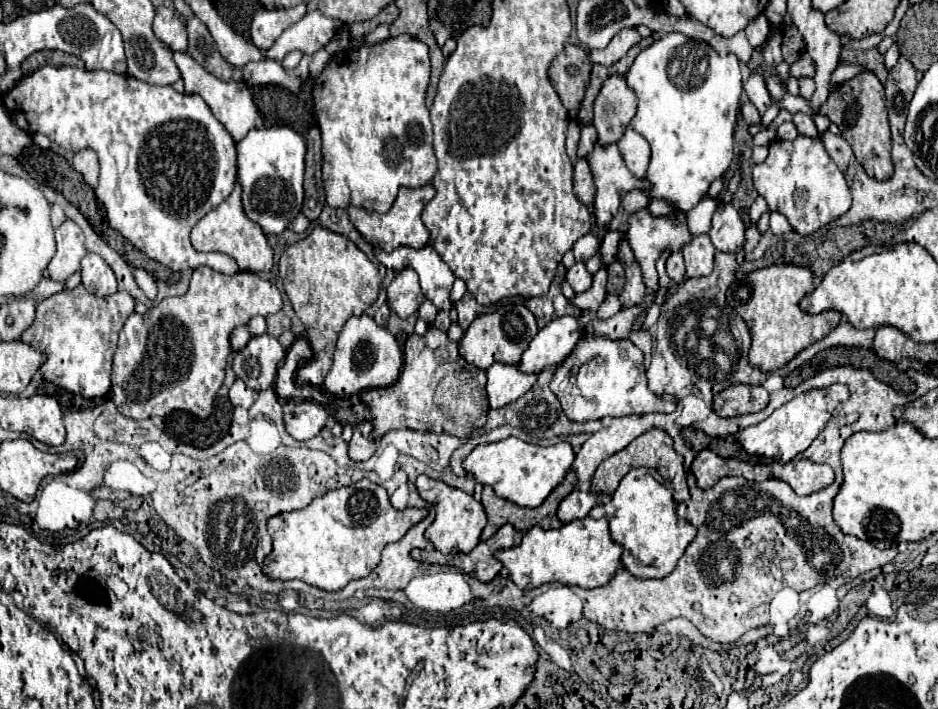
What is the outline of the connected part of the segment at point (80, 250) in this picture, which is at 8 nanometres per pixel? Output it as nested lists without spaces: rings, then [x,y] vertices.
[[[66,220],[60,228],[56,228],[56,244],[58,250],[48,264],[48,274],[56,282],[66,282],[74,272],[80,270],[80,260],[88,252],[80,226]]]

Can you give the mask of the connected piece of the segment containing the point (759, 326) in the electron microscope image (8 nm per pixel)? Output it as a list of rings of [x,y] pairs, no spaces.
[[[770,266],[746,276],[740,276],[732,282],[726,294],[726,304],[750,324],[752,344],[748,352],[748,362],[756,366],[760,372],[774,372],[788,364],[798,352],[806,346],[822,340],[840,324],[840,312],[820,312],[808,314],[800,310],[800,300],[814,290],[812,272],[800,266]]]

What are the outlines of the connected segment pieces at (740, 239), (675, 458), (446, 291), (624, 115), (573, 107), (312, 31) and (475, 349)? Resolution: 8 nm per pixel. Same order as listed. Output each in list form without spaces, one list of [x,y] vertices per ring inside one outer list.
[[[722,204],[712,218],[712,228],[708,232],[712,244],[720,252],[738,252],[746,242],[746,226],[732,204]]]
[[[654,428],[654,430],[638,436],[636,440],[632,440],[624,450],[620,450],[614,456],[606,458],[598,466],[596,474],[592,476],[592,492],[594,494],[614,494],[614,490],[618,488],[620,480],[628,474],[628,470],[640,468],[640,466],[648,466],[648,468],[656,468],[658,472],[666,472],[666,480],[670,480],[670,484],[674,488],[674,500],[676,502],[686,502],[686,500],[690,500],[690,494],[688,494],[682,462],[684,460],[680,458],[680,454],[676,454],[674,448],[672,448],[672,438],[664,430],[656,430]]]
[[[378,244],[372,246],[374,256],[380,264],[384,264],[390,270],[402,270],[412,268],[420,276],[420,286],[424,296],[438,308],[438,310],[450,310],[450,290],[456,276],[448,268],[448,264],[438,256],[438,252],[428,244],[420,250],[410,246],[400,246],[392,250],[390,254],[384,252]]]
[[[610,76],[594,102],[592,124],[596,126],[598,132],[598,144],[600,146],[616,144],[624,136],[634,114],[636,94],[632,94],[622,76]]]
[[[566,44],[564,50],[550,64],[548,70],[550,82],[572,120],[580,110],[580,102],[590,82],[590,70],[592,70],[592,62],[588,58],[588,52],[574,44]]]
[[[318,10],[308,12],[300,22],[282,32],[276,44],[268,50],[268,58],[282,60],[288,52],[294,50],[300,50],[302,54],[314,54],[332,40],[332,34],[336,34],[340,26],[340,20],[324,18]]]
[[[510,302],[510,304],[500,306],[496,312],[478,316],[468,326],[468,330],[464,332],[464,338],[460,340],[460,356],[468,364],[474,364],[482,370],[492,366],[494,362],[514,366],[516,358],[520,358],[520,354],[528,348],[528,342],[536,336],[536,332],[538,332],[538,328],[536,328],[534,314],[526,306]]]

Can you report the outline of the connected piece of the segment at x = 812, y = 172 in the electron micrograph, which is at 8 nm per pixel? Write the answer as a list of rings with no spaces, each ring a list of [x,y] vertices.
[[[798,136],[792,142],[774,140],[768,150],[768,158],[754,166],[754,188],[768,200],[770,210],[776,210],[788,218],[790,226],[798,234],[812,234],[814,230],[834,222],[848,212],[852,204],[848,184],[844,174],[824,150],[820,136]]]

